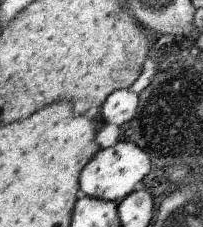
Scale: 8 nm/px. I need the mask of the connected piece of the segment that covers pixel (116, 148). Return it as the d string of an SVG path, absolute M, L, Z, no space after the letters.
M119 140L112 147L100 148L81 171L81 188L86 196L120 202L141 186L142 179L150 173L150 157L134 143Z

